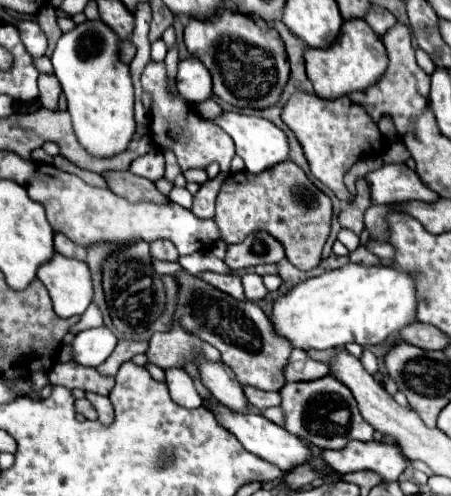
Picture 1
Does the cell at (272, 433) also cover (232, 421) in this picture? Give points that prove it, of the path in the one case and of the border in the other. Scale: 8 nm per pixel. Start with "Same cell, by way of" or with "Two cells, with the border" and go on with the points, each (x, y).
Same cell, by way of (247, 428)

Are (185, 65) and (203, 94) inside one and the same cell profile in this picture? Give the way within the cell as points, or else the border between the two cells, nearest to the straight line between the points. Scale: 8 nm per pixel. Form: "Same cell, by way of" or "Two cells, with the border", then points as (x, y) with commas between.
Same cell, by way of (190, 80)

